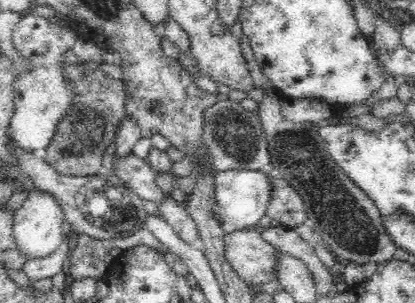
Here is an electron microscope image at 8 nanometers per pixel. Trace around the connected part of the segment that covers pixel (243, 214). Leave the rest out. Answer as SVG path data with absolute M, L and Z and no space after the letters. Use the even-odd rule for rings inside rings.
M268 169L219 171L214 178L213 197L223 225L234 230L259 228L259 221L266 215L266 209L274 197L272 176L270 176Z

